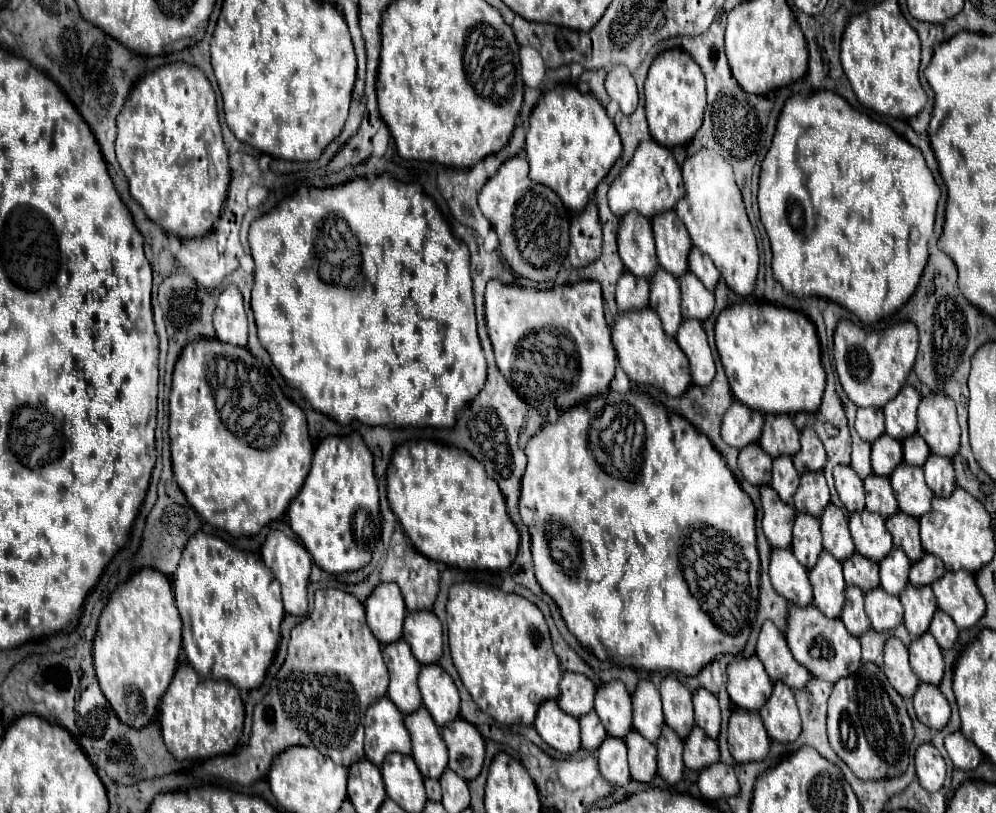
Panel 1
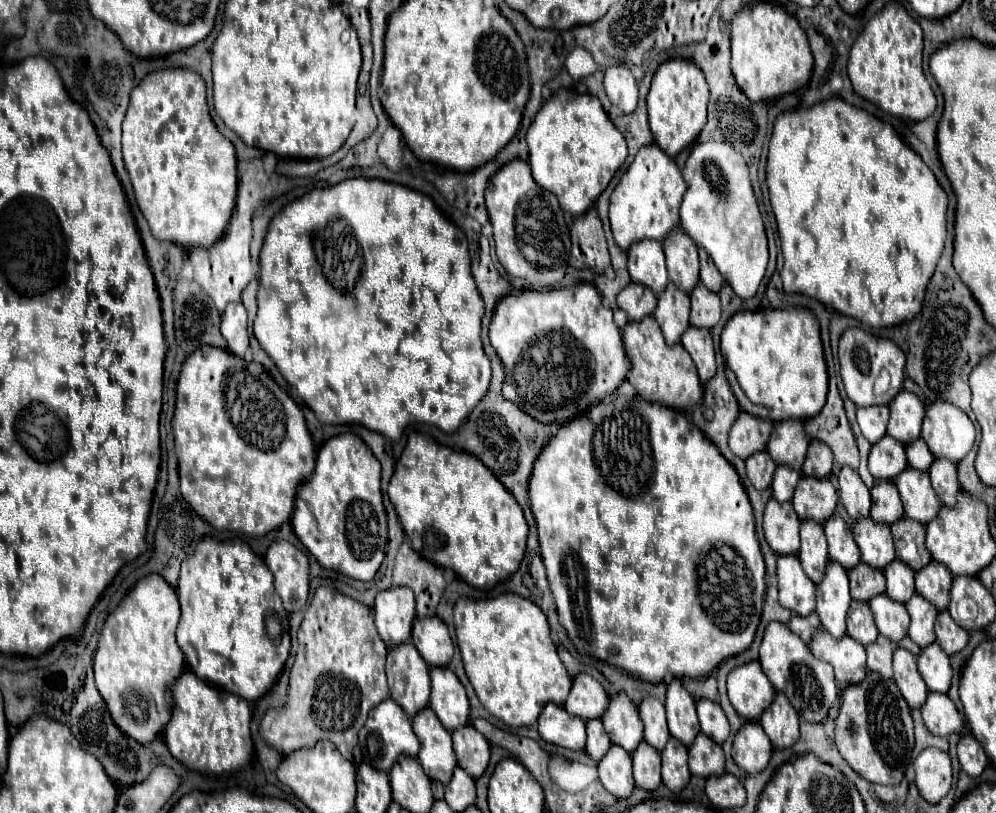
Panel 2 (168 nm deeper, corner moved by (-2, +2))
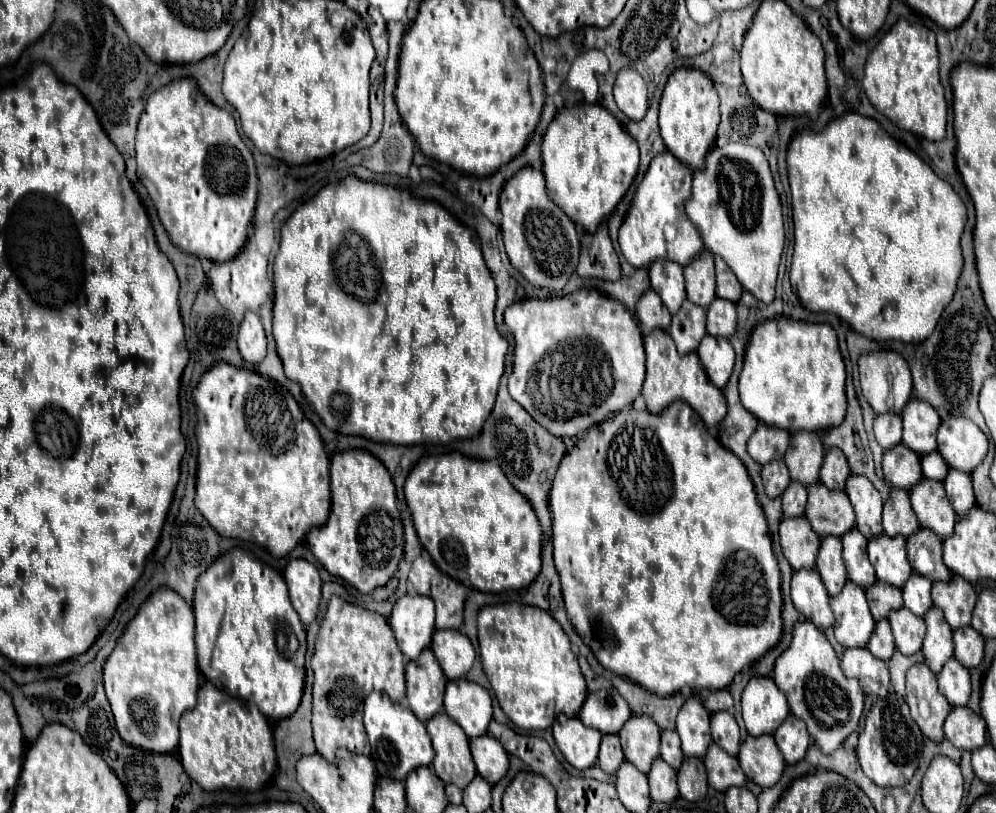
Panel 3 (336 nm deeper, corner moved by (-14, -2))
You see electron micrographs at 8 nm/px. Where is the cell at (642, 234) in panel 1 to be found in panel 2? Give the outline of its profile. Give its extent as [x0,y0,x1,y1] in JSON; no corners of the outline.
[628,241,668,295]

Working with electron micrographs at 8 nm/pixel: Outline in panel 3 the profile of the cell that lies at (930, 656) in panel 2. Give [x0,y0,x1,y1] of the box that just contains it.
[938,659,972,707]

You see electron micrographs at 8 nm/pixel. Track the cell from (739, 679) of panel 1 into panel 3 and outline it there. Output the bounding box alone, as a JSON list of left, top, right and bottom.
[742,677,788,737]

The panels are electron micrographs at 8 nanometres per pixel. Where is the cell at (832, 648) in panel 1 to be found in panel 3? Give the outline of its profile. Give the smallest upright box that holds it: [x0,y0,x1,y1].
[842,649,892,699]

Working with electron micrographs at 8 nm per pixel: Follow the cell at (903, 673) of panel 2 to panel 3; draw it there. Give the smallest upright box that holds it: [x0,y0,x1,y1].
[906,663,952,743]

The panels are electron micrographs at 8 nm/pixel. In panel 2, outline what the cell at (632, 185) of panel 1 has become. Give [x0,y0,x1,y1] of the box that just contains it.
[610,143,686,251]

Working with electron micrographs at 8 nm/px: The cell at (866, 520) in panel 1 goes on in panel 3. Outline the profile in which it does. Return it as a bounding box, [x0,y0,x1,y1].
[868,535,914,589]

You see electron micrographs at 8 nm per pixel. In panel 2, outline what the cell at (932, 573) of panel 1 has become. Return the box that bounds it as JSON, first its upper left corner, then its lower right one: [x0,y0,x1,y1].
[916,561,952,611]

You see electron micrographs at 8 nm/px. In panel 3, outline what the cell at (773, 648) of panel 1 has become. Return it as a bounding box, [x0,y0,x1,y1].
[774,621,864,753]

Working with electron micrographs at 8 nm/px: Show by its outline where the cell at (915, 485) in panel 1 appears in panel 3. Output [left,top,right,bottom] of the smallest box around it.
[910,479,956,539]

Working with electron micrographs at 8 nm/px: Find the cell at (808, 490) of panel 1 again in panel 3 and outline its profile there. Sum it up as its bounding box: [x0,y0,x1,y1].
[806,483,854,537]

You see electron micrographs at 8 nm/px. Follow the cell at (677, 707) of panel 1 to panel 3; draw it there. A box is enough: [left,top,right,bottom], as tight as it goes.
[676,699,712,757]

